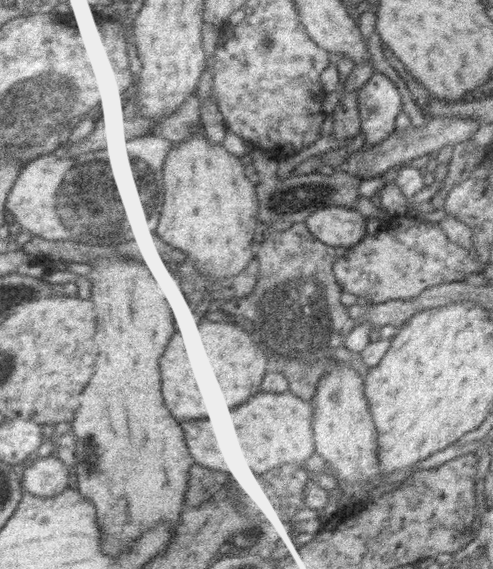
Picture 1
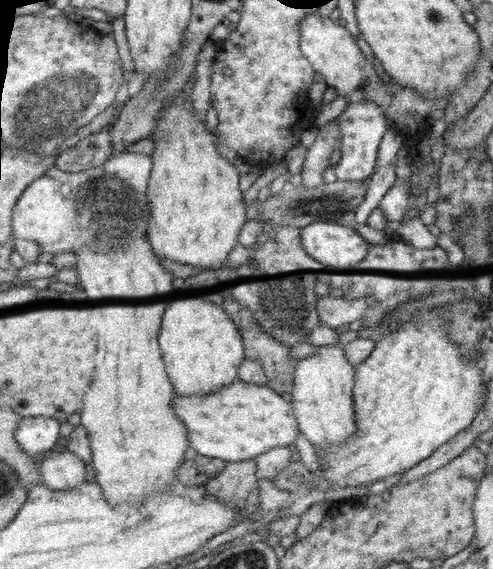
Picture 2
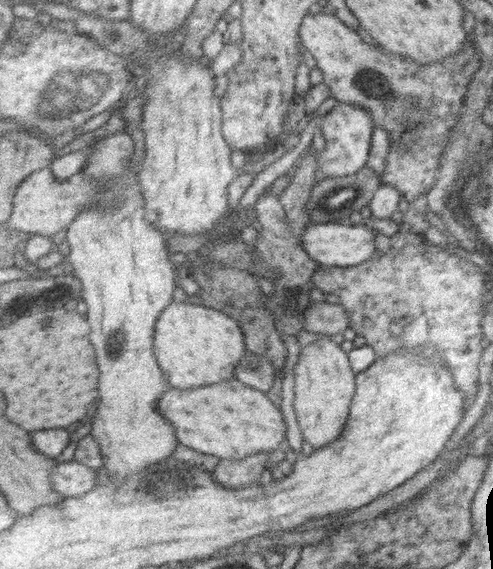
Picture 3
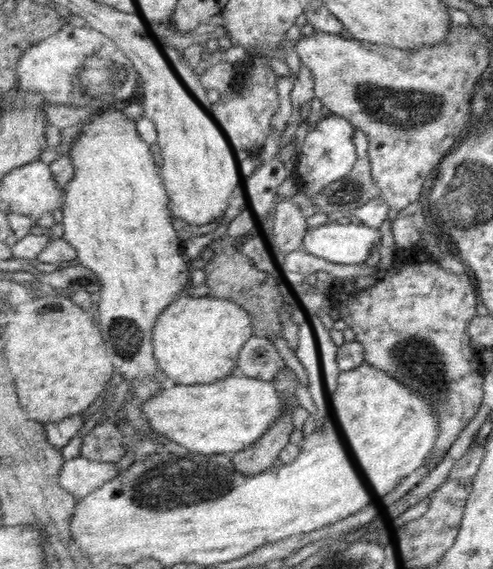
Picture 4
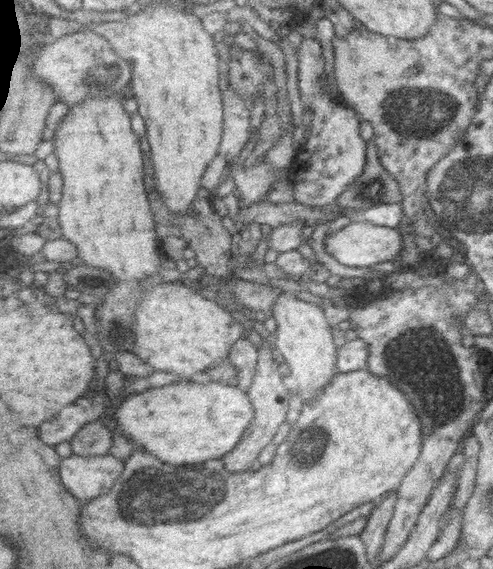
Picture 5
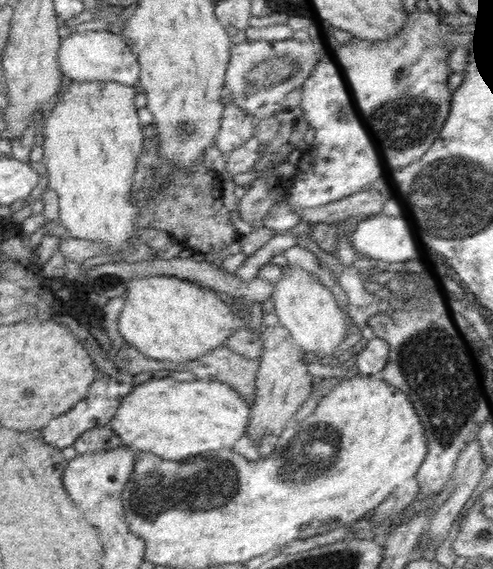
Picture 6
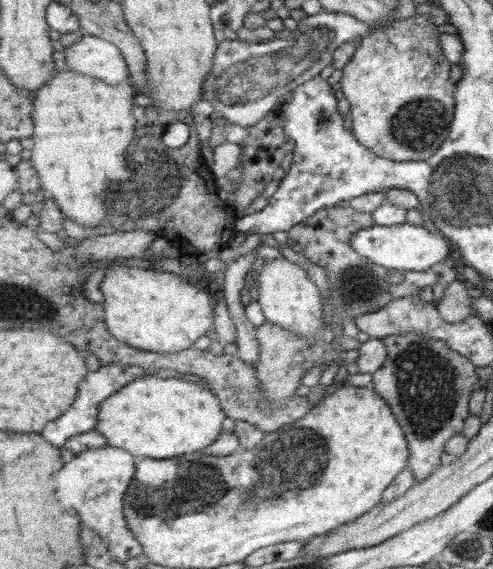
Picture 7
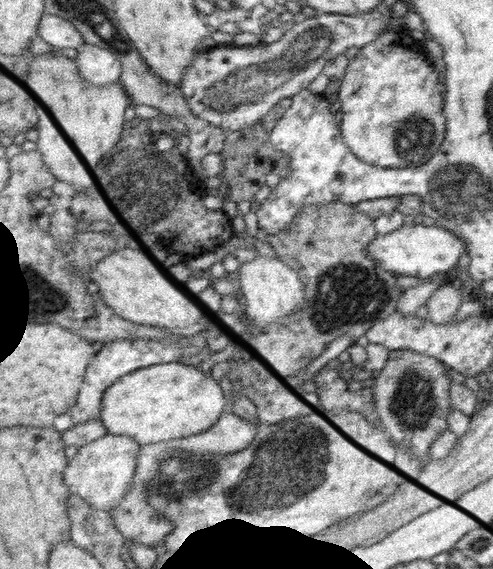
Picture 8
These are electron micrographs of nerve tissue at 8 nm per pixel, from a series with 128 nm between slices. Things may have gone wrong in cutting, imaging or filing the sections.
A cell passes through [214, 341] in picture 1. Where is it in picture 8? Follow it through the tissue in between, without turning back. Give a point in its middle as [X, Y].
[153, 288]

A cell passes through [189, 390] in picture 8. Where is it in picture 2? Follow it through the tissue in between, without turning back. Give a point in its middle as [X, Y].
[241, 422]

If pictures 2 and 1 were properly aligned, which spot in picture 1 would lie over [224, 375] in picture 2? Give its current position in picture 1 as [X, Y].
[238, 383]

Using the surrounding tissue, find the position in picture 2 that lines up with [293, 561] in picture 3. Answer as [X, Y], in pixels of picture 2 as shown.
[297, 550]

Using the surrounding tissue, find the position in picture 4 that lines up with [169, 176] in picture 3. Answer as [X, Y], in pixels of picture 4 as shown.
[187, 180]

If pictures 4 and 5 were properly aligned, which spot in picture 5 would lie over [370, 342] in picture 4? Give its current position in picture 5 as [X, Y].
[373, 340]

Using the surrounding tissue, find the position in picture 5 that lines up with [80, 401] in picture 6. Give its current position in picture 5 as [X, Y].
[74, 398]

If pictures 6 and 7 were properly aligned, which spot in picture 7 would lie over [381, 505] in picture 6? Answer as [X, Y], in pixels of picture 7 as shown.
[369, 509]

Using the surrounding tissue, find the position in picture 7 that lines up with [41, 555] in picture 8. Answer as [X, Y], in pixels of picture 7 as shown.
[36, 560]

